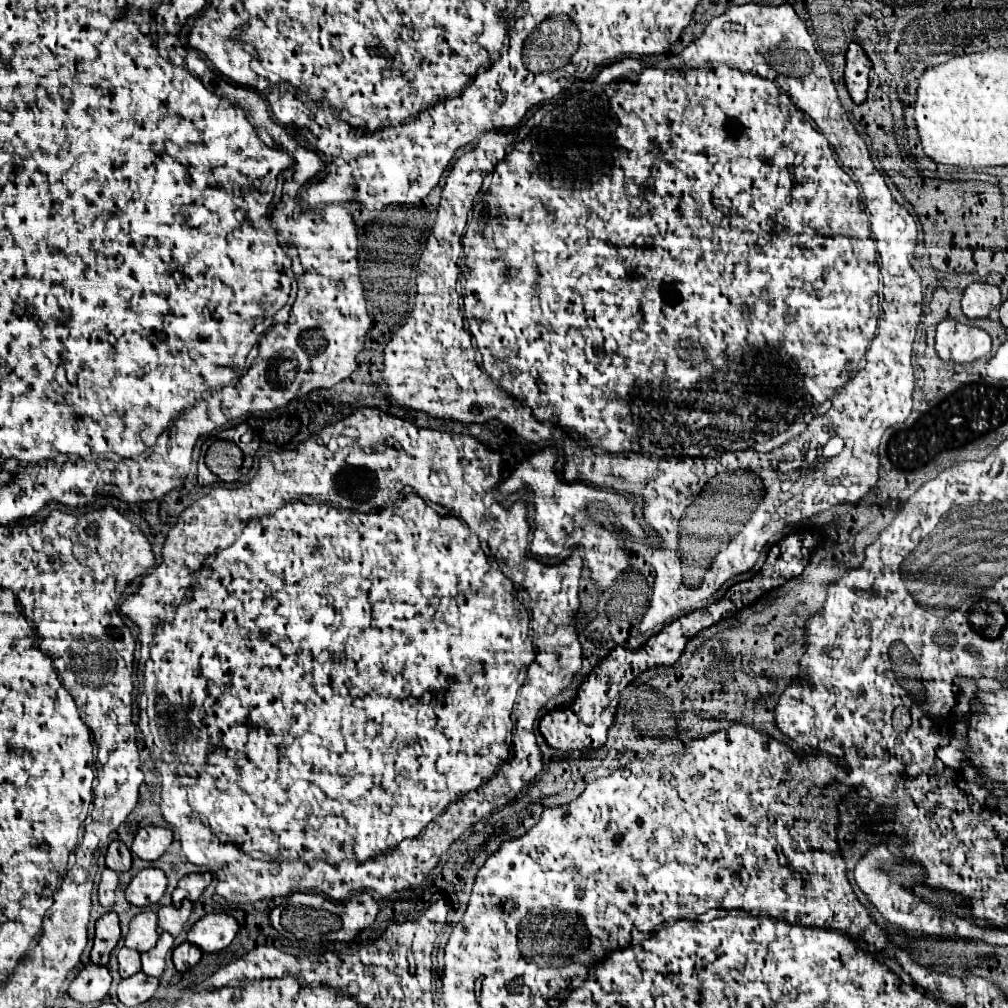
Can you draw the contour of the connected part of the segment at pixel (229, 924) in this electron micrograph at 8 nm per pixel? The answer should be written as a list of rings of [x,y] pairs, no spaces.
[[[212,913],[204,915],[192,925],[188,941],[206,953],[214,953],[226,949],[236,937],[236,933],[238,933],[238,921],[232,915]]]

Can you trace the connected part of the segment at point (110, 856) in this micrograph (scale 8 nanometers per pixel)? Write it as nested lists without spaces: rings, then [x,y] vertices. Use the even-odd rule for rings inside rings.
[[[112,841],[106,853],[106,865],[112,871],[128,871],[132,865],[132,855],[130,849],[122,841]]]

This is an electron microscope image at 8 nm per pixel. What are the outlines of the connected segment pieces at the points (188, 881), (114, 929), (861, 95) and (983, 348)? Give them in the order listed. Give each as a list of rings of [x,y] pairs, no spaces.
[[[192,873],[192,875],[186,875],[178,881],[178,887],[174,889],[172,893],[172,899],[174,899],[174,905],[178,905],[182,899],[190,899],[190,901],[196,901],[200,897],[200,893],[204,891],[204,887],[210,883],[210,873]]]
[[[108,911],[96,921],[96,939],[94,939],[94,949],[90,955],[92,963],[106,965],[118,941],[120,941],[120,919],[114,911]]]
[[[850,43],[846,51],[844,81],[854,103],[862,103],[866,99],[870,69],[872,69],[872,61],[864,53],[864,49],[858,43]]]
[[[946,317],[936,325],[936,351],[944,361],[972,363],[990,355],[990,335],[984,329],[960,325]]]

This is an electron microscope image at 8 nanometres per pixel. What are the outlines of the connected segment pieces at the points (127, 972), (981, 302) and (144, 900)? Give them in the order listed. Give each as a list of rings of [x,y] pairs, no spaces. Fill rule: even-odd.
[[[122,947],[118,951],[118,963],[120,963],[120,975],[130,977],[136,971],[140,971],[140,953],[128,947]]]
[[[970,283],[962,295],[962,311],[966,317],[988,317],[994,307],[998,307],[1000,289],[990,283]]]
[[[146,867],[140,873],[132,877],[132,881],[126,887],[126,899],[138,907],[154,905],[162,899],[166,891],[168,879],[162,869],[158,867]]]

